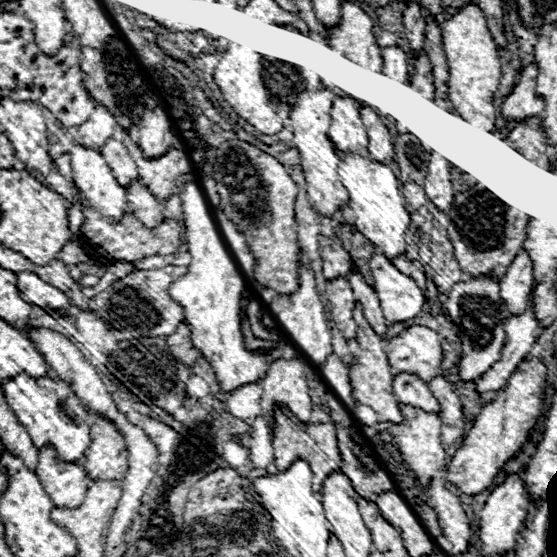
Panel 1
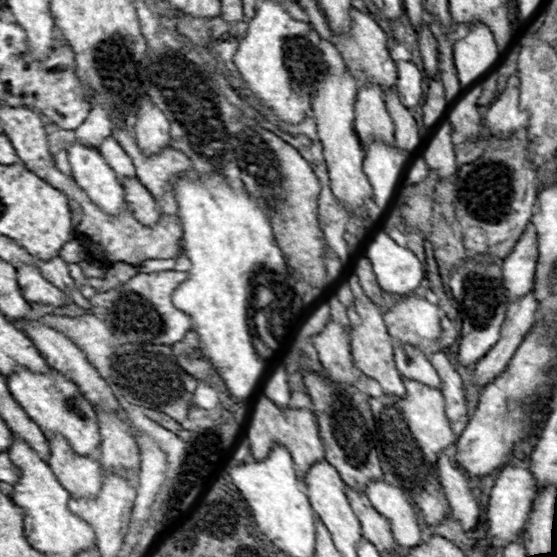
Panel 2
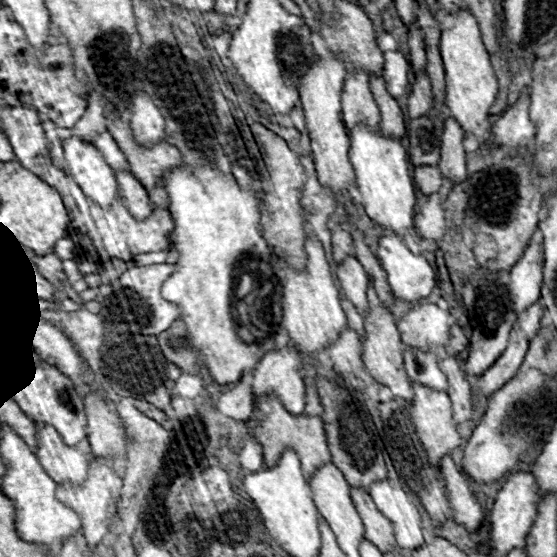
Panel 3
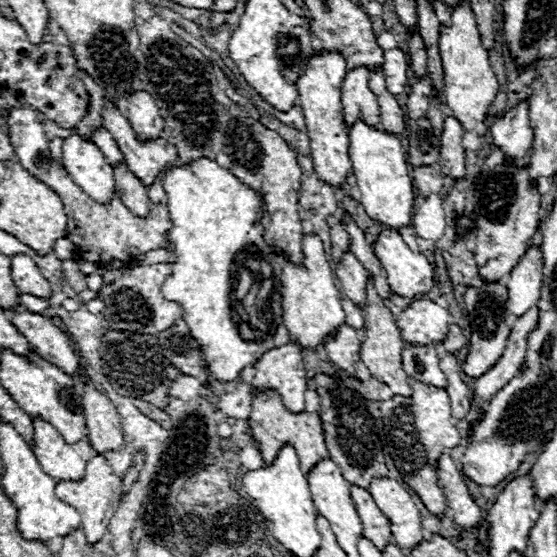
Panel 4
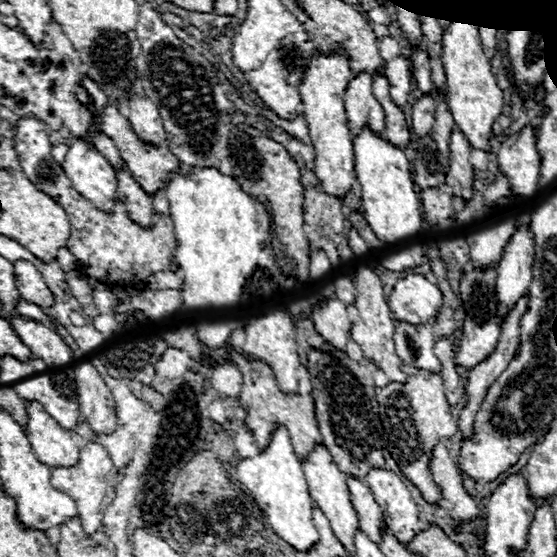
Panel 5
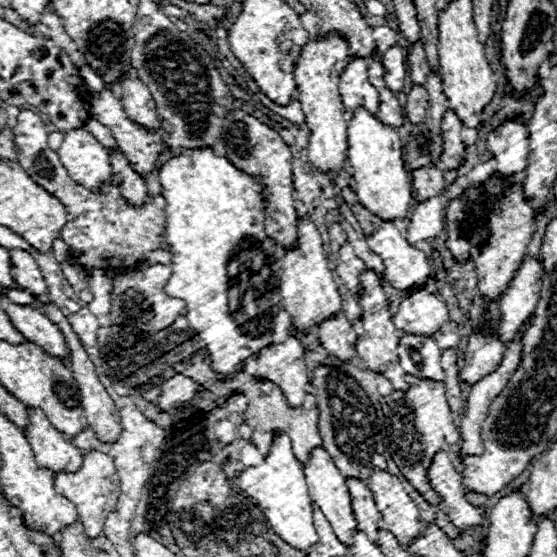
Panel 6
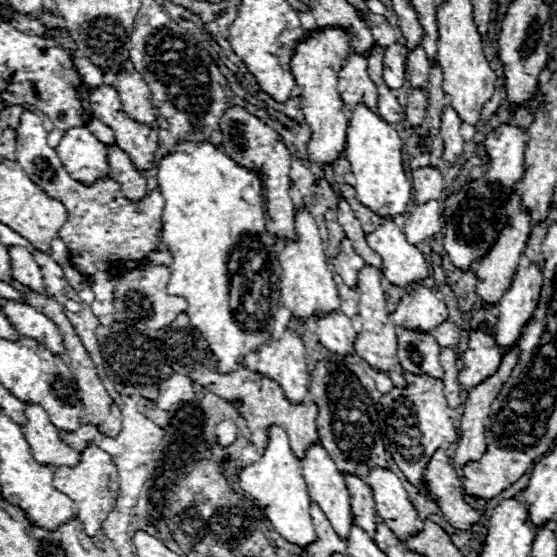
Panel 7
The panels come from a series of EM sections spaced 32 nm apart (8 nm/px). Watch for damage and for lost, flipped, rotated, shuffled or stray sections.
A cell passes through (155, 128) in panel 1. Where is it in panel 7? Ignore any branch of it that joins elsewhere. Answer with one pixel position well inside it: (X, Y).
(136, 98)

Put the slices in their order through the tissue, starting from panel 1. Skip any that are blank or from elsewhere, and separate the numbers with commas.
1, 2, 3, 4, 5, 6, 7

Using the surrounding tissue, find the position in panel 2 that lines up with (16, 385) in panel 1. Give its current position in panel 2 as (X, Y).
(21, 384)

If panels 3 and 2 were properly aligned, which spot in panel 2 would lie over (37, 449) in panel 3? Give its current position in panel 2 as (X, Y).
(47, 456)

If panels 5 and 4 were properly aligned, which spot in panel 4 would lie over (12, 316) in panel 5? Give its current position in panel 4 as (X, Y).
(8, 306)

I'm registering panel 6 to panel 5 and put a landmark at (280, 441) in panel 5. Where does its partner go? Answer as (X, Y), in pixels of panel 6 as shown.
(284, 452)

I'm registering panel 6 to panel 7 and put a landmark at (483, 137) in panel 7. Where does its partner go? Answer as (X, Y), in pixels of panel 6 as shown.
(483, 137)

